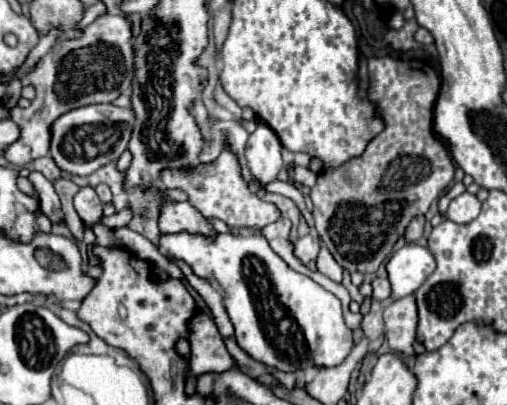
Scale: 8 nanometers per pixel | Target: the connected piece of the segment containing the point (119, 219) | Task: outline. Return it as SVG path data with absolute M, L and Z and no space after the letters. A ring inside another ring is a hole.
M126 209L126 211L122 211L122 213L116 213L116 215L112 215L112 217L102 217L99 223L102 225L106 225L108 229L112 229L112 227L124 227L132 218L131 209Z

